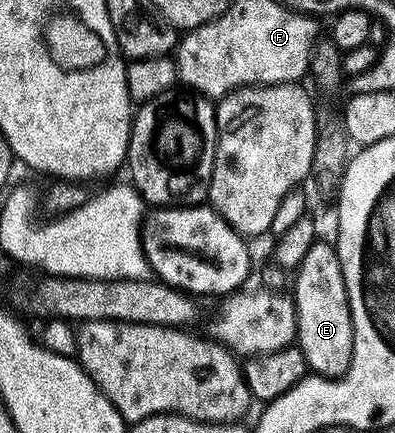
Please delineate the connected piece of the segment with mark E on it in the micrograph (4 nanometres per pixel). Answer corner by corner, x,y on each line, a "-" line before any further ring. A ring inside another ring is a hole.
314,242
303,262
295,269
297,281
291,297
297,308
296,347
305,355
310,373
336,378
351,366
353,357
353,319
349,309
349,295
343,278
337,249
332,243

